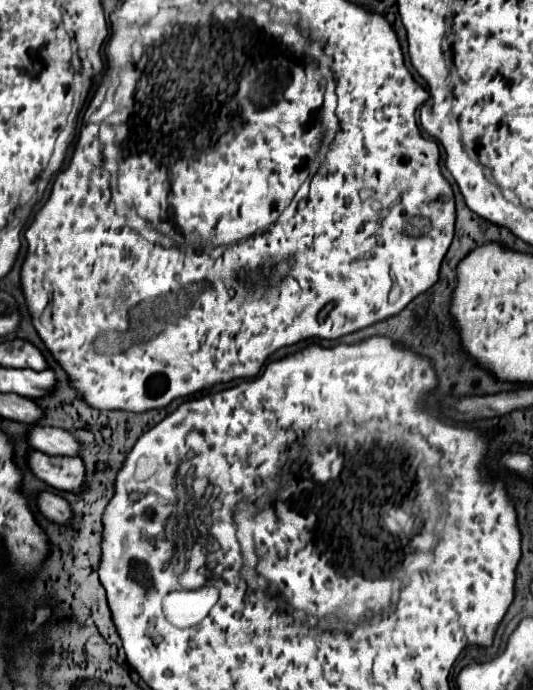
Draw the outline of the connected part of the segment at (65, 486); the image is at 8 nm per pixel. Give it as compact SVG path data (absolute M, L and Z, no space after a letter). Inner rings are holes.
M27 450L27 466L39 480L59 490L81 492L85 482L85 466L81 464L81 458L49 456L45 452Z

